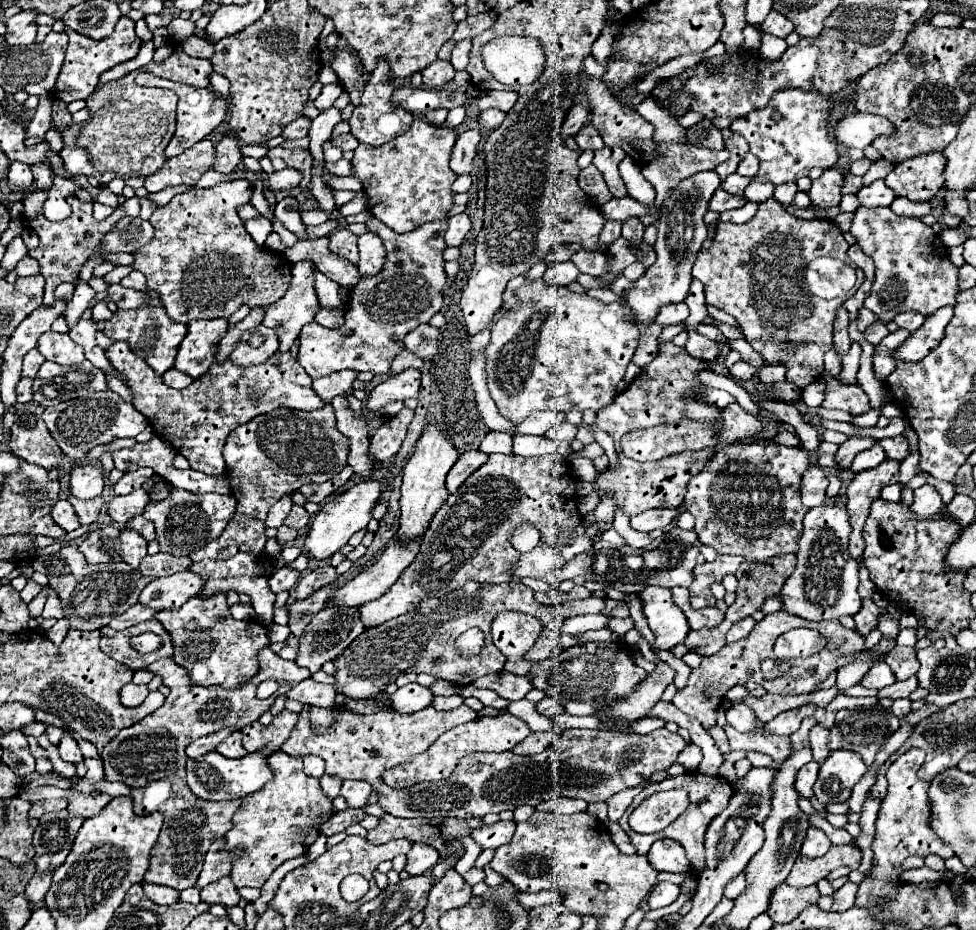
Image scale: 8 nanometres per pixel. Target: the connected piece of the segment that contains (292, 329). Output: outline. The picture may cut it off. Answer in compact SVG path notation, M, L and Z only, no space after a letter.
M301 260L301 262L297 262L297 264L293 266L291 274L293 274L293 280L291 280L289 290L285 292L285 296L283 296L281 300L277 300L273 306L267 308L265 318L263 318L263 324L265 324L267 328L273 328L273 330L277 332L279 342L281 342L281 346L279 346L281 352L287 352L287 350L293 346L293 342L297 340L301 328L303 328L305 324L313 322L315 314L317 314L319 308L321 308L321 306L319 306L319 300L317 300L315 286L313 286L313 282L315 282L315 276L313 276L313 274L315 274L315 264L313 264L311 260Z

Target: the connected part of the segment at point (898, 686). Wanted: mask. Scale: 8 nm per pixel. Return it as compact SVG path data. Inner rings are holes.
M911 676L909 680L905 682L895 682L883 690L879 690L879 698L891 698L891 700L897 700L897 698L907 698L915 688L919 686L917 682L917 676Z

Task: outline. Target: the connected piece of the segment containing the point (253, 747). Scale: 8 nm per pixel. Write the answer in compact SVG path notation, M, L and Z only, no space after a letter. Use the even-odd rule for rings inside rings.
M283 710L279 716L273 718L271 726L261 726L259 722L245 726L241 730L243 746L247 748L248 753L266 748L267 754L272 754L273 750L279 750L279 746L287 740L287 734L297 724L297 718L297 714Z

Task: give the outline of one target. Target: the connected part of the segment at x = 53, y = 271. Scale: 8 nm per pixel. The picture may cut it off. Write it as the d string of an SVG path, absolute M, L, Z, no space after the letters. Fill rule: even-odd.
M37 162L37 164L31 166L31 170L33 170L33 178L35 178L33 184L37 186L37 190L25 194L25 198L23 198L23 206L25 206L23 220L25 220L25 226L29 226L39 236L39 246L35 250L29 250L29 256L39 262L39 272L43 274L43 278L47 282L45 284L43 306L53 306L53 302L55 302L53 290L61 282L77 282L81 266L87 262L89 256L93 256L97 252L97 248L103 242L105 234L111 232L115 228L115 224L123 216L139 216L139 198L125 200L125 204L121 204L119 208L115 208L115 212L113 212L111 218L99 222L99 220L93 218L91 202L81 202L79 198L71 196L71 194L75 194L79 190L71 180L65 180L65 178L59 178L59 176L53 178L53 170L51 170L51 166L47 162ZM51 186L57 192L61 192L63 196L67 196L67 202L71 204L71 216L67 220L63 220L63 222L49 222L47 218L43 218L43 202L47 200L47 190Z

